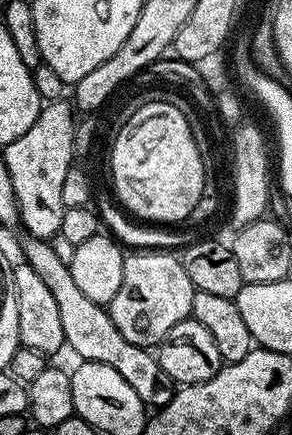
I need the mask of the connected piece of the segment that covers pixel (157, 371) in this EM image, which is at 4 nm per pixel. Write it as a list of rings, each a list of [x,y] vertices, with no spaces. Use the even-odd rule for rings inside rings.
[[[33,237],[25,240],[23,262],[29,263],[34,273],[38,273],[38,277],[42,277],[43,283],[50,288],[54,302],[58,305],[58,317],[62,321],[67,350],[80,355],[76,357],[83,362],[110,365],[110,369],[122,373],[122,377],[126,377],[126,382],[134,388],[134,393],[142,397],[145,408],[159,409],[170,405],[170,401],[176,396],[178,384],[170,377],[170,373],[166,373],[166,369],[162,369],[155,354],[149,348],[126,341],[126,337],[118,333],[118,325],[114,325],[107,310],[101,304],[90,301],[90,297],[86,297],[82,289],[78,289],[68,264],[58,258],[58,253],[54,253],[51,242]]]

